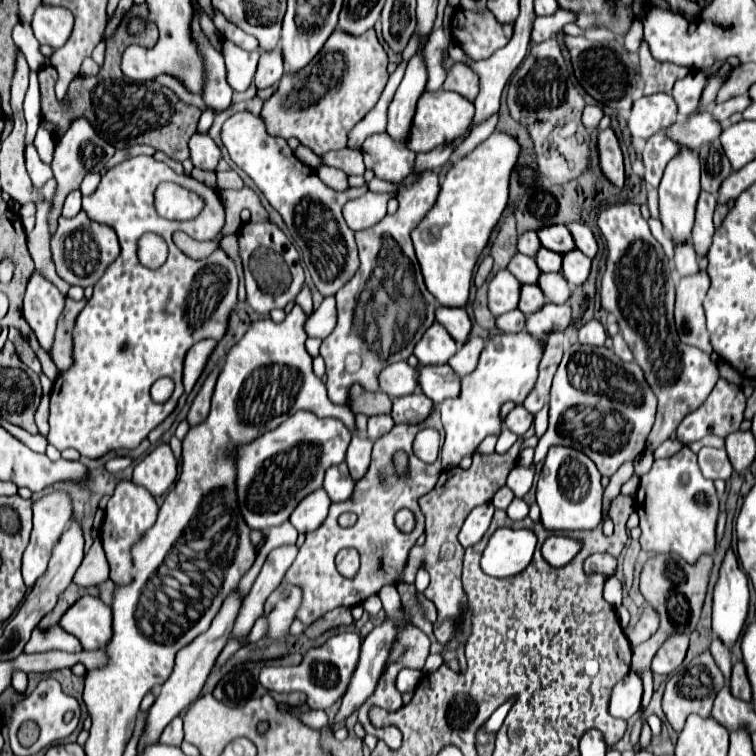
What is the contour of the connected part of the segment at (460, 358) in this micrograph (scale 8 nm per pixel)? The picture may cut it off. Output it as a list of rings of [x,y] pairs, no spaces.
[[[470,337],[470,339],[458,349],[458,353],[448,359],[448,365],[450,365],[456,373],[460,373],[460,375],[470,373],[470,369],[476,367],[476,361],[478,361],[478,357],[480,357],[482,347],[484,347],[484,343],[482,343],[480,337]]]

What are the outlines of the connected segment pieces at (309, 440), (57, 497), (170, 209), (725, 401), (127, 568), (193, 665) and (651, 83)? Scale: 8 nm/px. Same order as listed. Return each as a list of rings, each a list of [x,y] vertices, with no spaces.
[[[296,413],[292,417],[288,417],[288,421],[284,421],[282,425],[278,425],[276,429],[260,435],[258,439],[254,439],[252,443],[244,443],[236,447],[236,495],[238,495],[238,505],[240,505],[240,513],[246,521],[246,525],[250,529],[270,529],[274,525],[284,523],[292,509],[312,491],[322,487],[322,479],[324,479],[324,471],[332,465],[340,465],[344,461],[344,453],[348,447],[348,441],[352,437],[352,431],[338,419],[318,419],[314,413]]]
[[[52,491],[50,495],[34,501],[32,511],[34,529],[22,559],[22,575],[28,587],[32,587],[36,579],[44,575],[48,557],[52,555],[52,545],[56,545],[60,533],[64,533],[68,521],[72,519],[72,499],[64,491]]]
[[[164,183],[156,189],[156,209],[166,219],[176,219],[176,221],[192,219],[200,213],[202,205],[204,201],[196,193],[180,185]]]
[[[718,379],[716,387],[708,395],[708,399],[688,413],[678,427],[678,439],[688,445],[692,441],[702,439],[704,435],[720,435],[726,437],[728,433],[738,431],[744,419],[746,397],[740,385],[730,383],[726,379]]]
[[[120,481],[114,489],[114,495],[108,501],[106,507],[106,519],[100,529],[100,539],[110,563],[110,579],[118,585],[124,585],[132,577],[132,557],[130,547],[136,543],[136,537],[140,537],[146,529],[152,527],[152,523],[158,517],[158,505],[154,497],[148,493],[148,489],[132,483],[132,481]]]
[[[234,589],[222,603],[220,611],[216,613],[212,625],[208,631],[204,631],[192,645],[186,645],[184,649],[180,649],[180,653],[176,653],[176,665],[174,665],[174,671],[172,675],[166,679],[166,683],[160,687],[160,693],[148,713],[148,719],[146,719],[146,731],[144,731],[144,737],[140,739],[140,747],[152,743],[152,741],[158,741],[160,733],[164,731],[164,727],[176,717],[180,715],[182,709],[186,709],[190,703],[194,703],[206,683],[206,677],[210,675],[220,651],[224,649],[224,645],[228,643],[230,635],[232,635],[232,627],[234,627],[234,621],[238,617],[238,611],[240,611],[240,605],[244,601],[244,595],[238,593],[238,589]]]
[[[642,39],[640,43],[640,69],[638,69],[638,77],[644,81],[644,95],[654,95],[654,93],[670,93],[674,83],[678,79],[684,79],[690,71],[688,67],[682,65],[674,65],[674,63],[662,63],[656,61],[650,51],[646,41]]]

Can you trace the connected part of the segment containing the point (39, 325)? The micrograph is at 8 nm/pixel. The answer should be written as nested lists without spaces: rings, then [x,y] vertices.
[[[34,271],[24,295],[24,317],[40,345],[50,351],[58,315],[64,309],[64,295],[40,271]]]

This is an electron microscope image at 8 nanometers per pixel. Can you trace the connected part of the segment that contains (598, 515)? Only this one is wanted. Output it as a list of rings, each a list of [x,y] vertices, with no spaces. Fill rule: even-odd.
[[[554,445],[548,449],[542,473],[536,485],[536,503],[540,507],[540,519],[546,529],[594,529],[602,519],[602,493],[600,471],[578,449]]]

